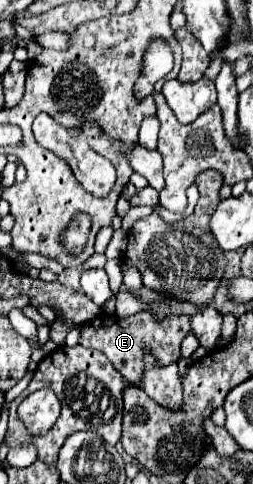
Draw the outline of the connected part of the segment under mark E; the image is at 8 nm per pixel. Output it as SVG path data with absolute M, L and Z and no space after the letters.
M101 312L99 316L95 316L95 320L91 320L91 324L83 324L83 326L75 326L79 328L81 336L79 342L83 346L89 348L99 348L115 366L115 370L127 380L127 384L131 386L143 386L143 356L145 350L151 350L151 354L157 358L159 364L171 364L179 360L179 348L183 338L189 332L189 316L181 314L181 316L171 316L169 320L157 322L151 314L141 312L129 318L119 318L117 314L107 314Z

